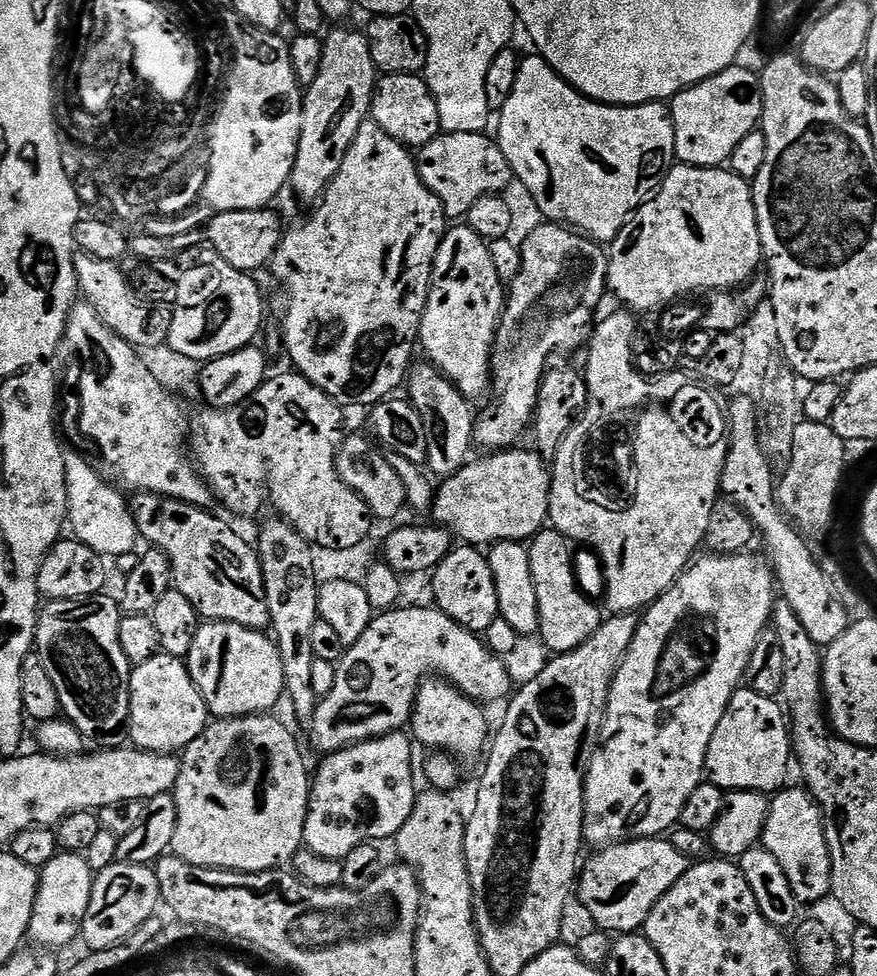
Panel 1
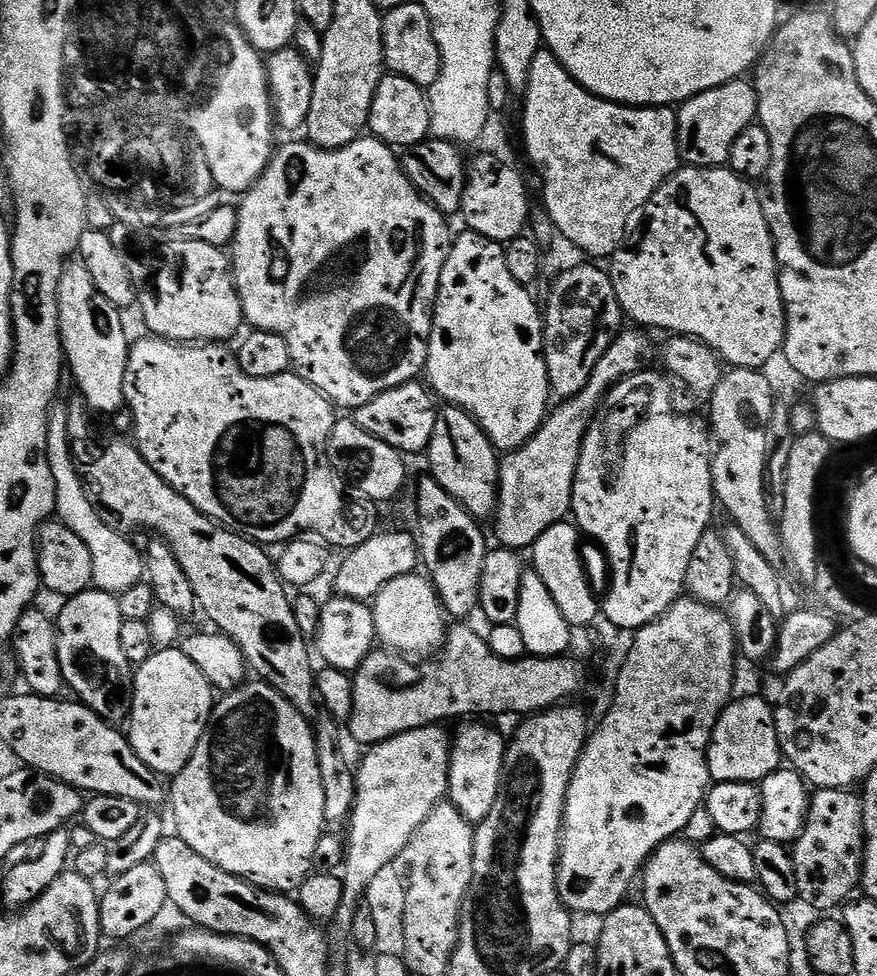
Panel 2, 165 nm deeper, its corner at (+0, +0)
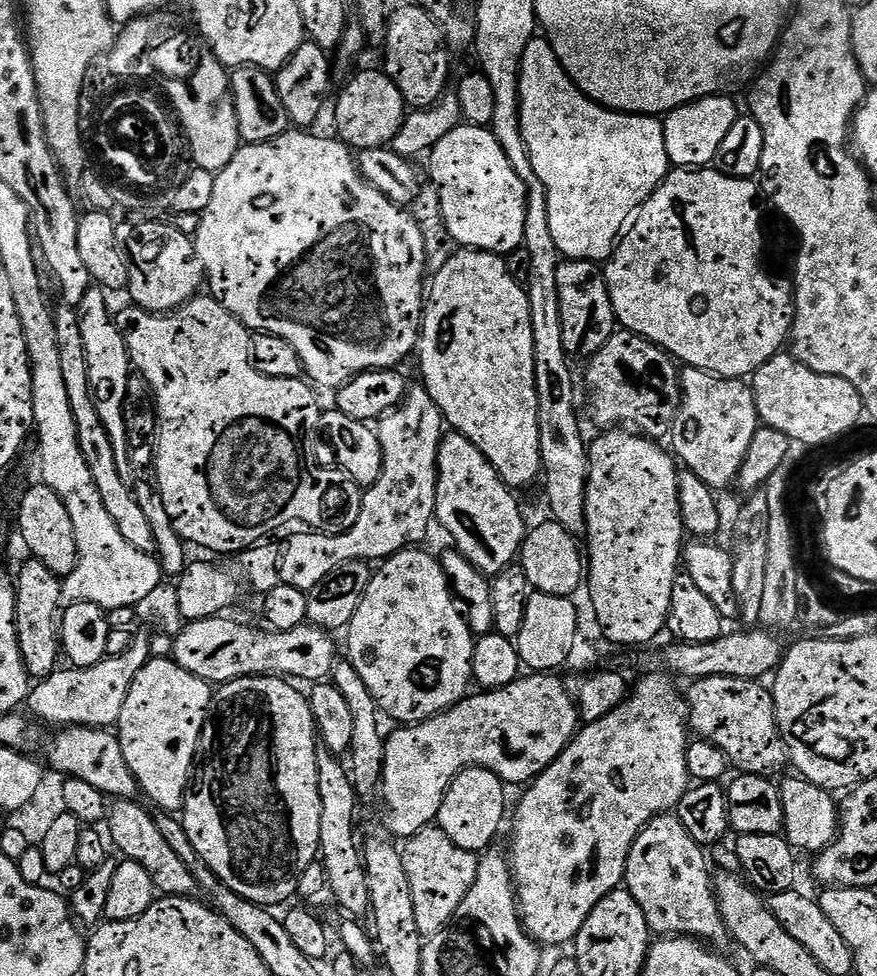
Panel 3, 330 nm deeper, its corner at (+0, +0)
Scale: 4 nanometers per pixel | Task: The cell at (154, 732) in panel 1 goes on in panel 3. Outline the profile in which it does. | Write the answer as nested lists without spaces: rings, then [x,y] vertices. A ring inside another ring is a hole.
[[[155,658],[149,659],[146,666],[142,666],[142,670],[138,670],[138,674],[134,678],[134,682],[130,686],[130,694],[126,694],[126,706],[122,706],[122,714],[120,715],[120,723],[118,725],[118,735],[120,738],[120,745],[122,746],[122,754],[126,758],[126,762],[130,766],[130,770],[136,776],[136,782],[140,786],[140,791],[146,797],[149,796],[154,803],[160,808],[165,808],[168,812],[179,813],[184,806],[184,793],[189,791],[190,779],[188,775],[192,772],[192,763],[196,760],[196,747],[200,744],[200,735],[204,732],[204,723],[208,720],[208,707],[214,704],[214,688],[213,685],[208,684],[202,678],[198,678],[194,674],[190,674],[184,667],[177,664],[175,659],[169,658],[167,660],[157,660]]]

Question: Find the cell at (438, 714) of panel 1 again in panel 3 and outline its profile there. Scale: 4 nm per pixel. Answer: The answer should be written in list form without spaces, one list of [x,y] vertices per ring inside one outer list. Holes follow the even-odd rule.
[[[466,768],[454,778],[449,786],[442,810],[438,817],[438,827],[462,850],[483,853],[493,847],[492,839],[500,832],[504,820],[504,791],[506,785],[489,768]]]

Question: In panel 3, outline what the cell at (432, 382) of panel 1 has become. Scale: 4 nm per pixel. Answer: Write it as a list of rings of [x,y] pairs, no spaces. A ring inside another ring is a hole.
[[[455,430],[445,435],[438,456],[436,520],[456,539],[455,550],[488,578],[509,568],[524,545],[524,512],[516,496],[474,442]]]

